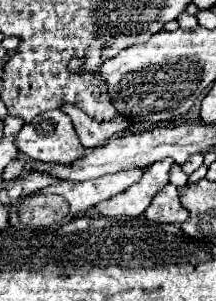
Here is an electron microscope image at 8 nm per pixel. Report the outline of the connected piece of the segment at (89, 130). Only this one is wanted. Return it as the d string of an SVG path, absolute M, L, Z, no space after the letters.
M63 104L61 110L71 118L73 128L81 140L81 144L85 148L97 148L103 146L105 140L123 134L127 128L131 128L131 122L125 120L121 114L115 114L111 120L105 122L97 122L93 118L89 118L83 110L79 110L77 106L71 104Z

